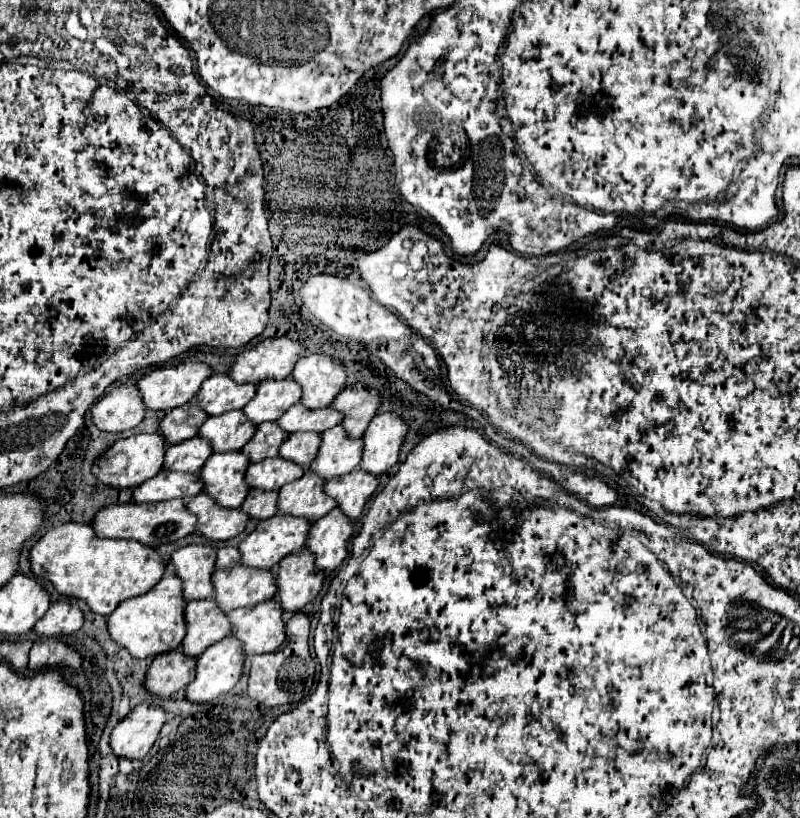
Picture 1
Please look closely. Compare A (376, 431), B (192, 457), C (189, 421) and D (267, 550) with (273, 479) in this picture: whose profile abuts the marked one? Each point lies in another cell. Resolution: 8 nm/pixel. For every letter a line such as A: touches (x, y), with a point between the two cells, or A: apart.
A: apart
B: apart
C: apart
D: apart

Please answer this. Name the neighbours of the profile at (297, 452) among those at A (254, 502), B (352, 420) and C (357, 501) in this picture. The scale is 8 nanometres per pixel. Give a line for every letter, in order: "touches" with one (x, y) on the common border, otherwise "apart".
A: apart
B: apart
C: apart

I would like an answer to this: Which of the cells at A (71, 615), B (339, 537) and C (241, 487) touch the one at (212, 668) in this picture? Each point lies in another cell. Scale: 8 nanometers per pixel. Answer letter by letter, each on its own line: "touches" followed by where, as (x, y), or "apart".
A: apart
B: apart
C: apart

